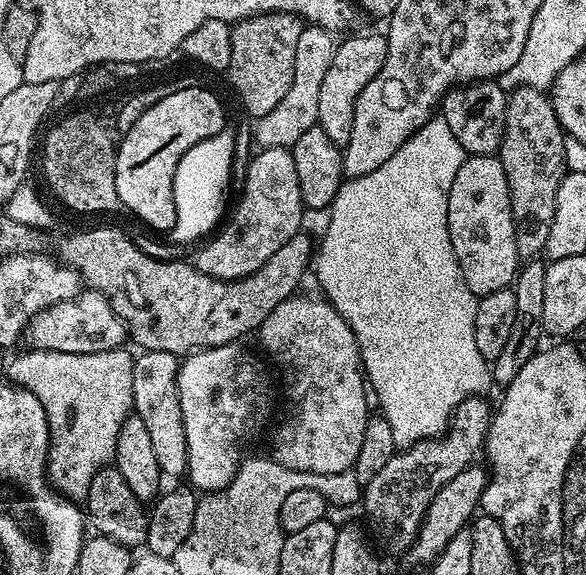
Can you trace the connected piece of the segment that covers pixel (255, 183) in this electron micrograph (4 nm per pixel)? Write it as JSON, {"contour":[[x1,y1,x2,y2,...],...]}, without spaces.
{"contour":[[260,149,257,154,248,165,244,194,236,205,236,214,232,218,229,216,219,226,215,236,199,246,201,249,194,258,198,271,218,281,233,281,258,271,258,267,262,267,262,263,266,263,266,259,270,259,270,255,274,255,282,243,301,232,300,220,306,216,298,187,298,171,294,171,291,152,288,149]]}

